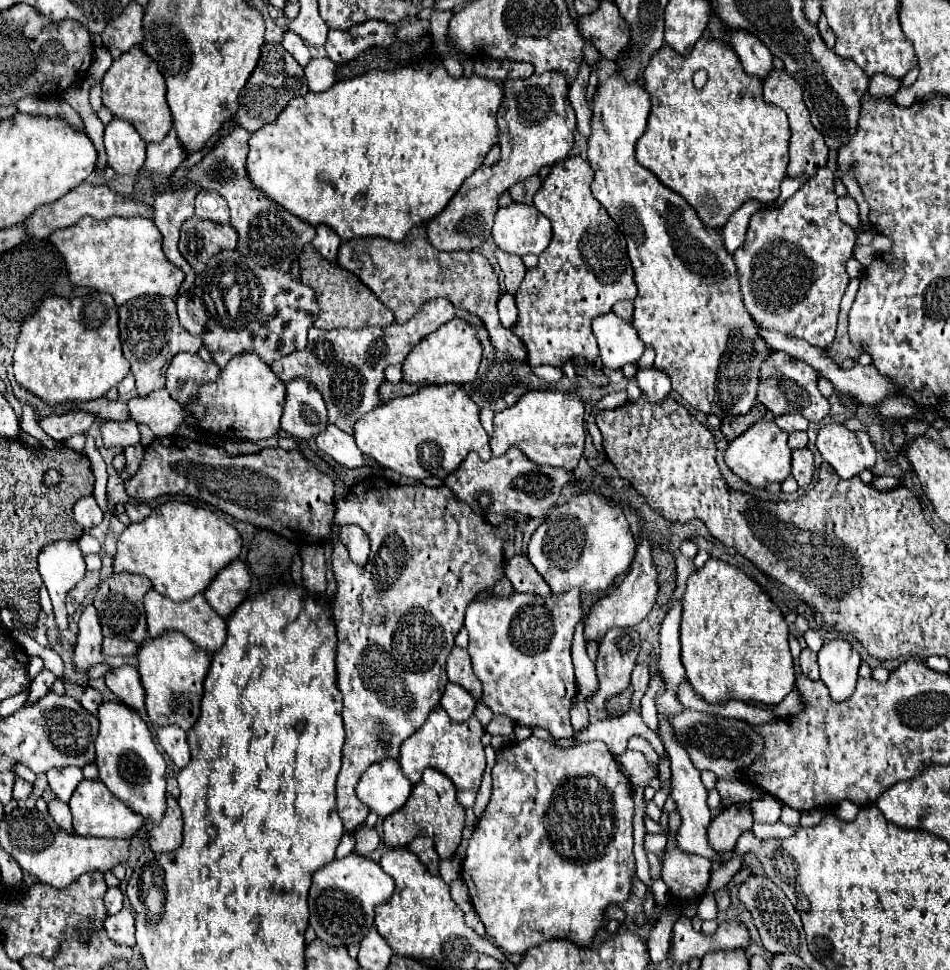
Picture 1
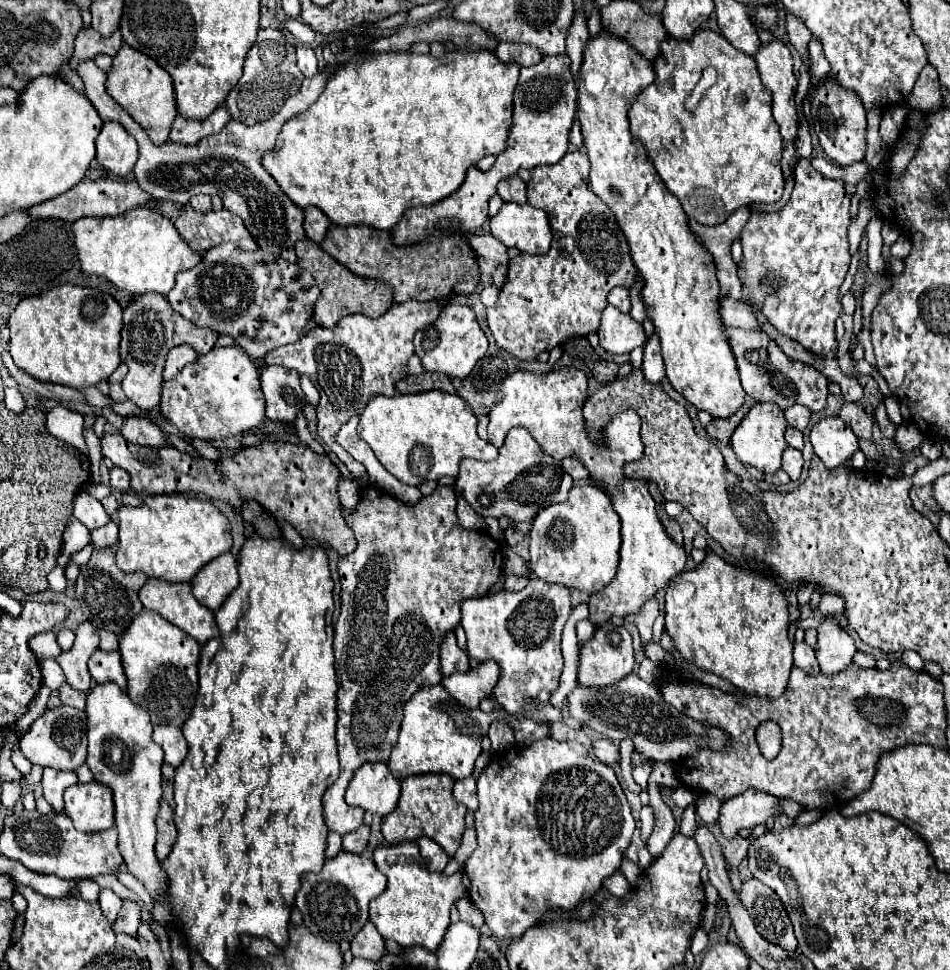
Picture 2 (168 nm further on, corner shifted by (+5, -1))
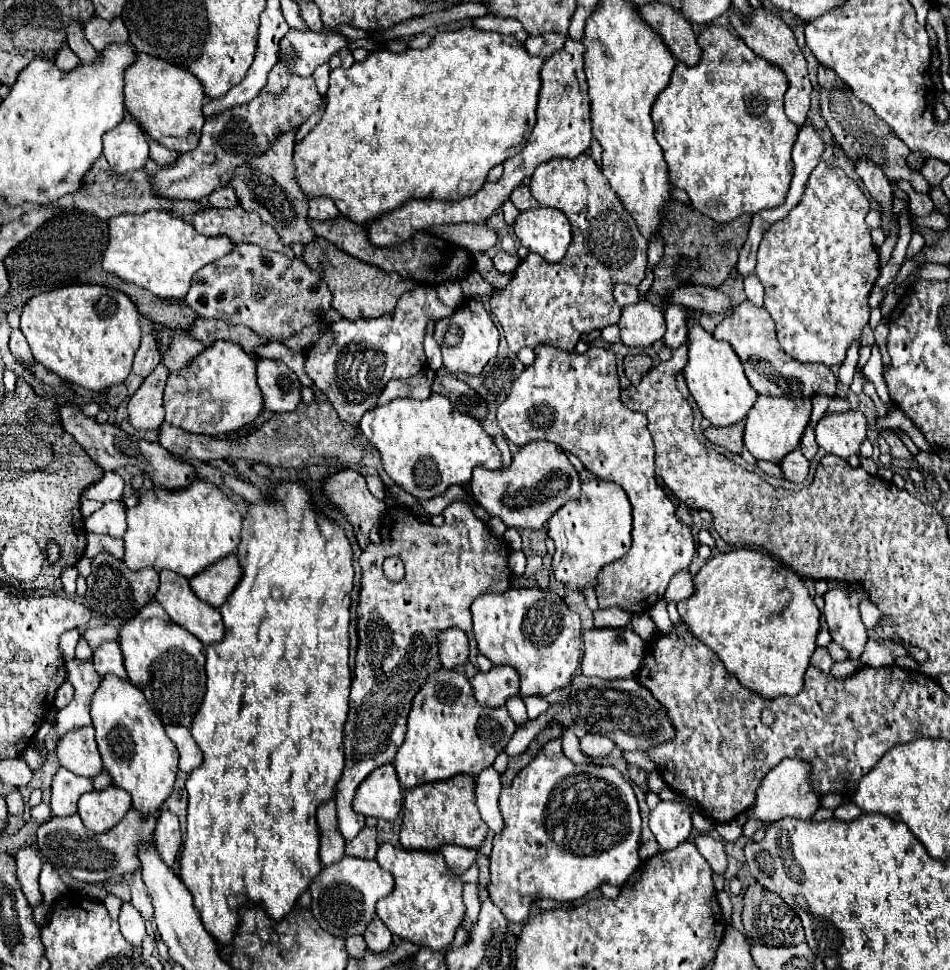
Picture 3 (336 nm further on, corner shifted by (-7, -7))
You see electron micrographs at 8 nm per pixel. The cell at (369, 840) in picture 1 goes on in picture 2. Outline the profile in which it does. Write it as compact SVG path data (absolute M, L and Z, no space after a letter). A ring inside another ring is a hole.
M361 825L357 831L343 837L343 851L363 853L367 847L367 841L369 841L369 827Z

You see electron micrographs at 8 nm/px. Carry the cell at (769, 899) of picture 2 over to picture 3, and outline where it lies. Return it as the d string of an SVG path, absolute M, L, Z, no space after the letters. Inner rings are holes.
M759 883L745 889L741 919L747 931L747 937L751 941L761 941L763 945L769 945L769 947L793 947L805 941L801 919L797 917L797 913L779 895L767 891Z

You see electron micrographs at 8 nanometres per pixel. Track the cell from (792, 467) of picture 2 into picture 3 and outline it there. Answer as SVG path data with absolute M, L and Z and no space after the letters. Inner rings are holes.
M795 449L787 457L783 457L779 467L781 467L783 477L793 483L803 483L809 473L809 461L803 457L803 453L799 449Z

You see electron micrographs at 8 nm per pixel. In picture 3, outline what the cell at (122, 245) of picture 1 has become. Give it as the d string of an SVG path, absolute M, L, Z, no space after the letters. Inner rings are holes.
M147 211L143 215L117 215L109 219L109 245L103 253L103 269L131 281L157 297L183 299L195 271L227 255L233 249L229 237L205 237L193 225L169 211Z

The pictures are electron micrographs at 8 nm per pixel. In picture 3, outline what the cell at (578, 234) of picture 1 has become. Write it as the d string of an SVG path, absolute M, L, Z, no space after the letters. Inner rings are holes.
M581 153L577 159L551 159L539 165L531 175L529 189L543 207L557 207L569 217L573 241L559 263L549 263L543 257L529 253L515 269L515 275L507 287L491 295L491 313L501 323L507 345L513 353L517 353L521 347L533 349L541 343L559 347L563 351L573 351L583 333L603 329L619 321L621 307L613 299L613 285L629 283L637 287L643 281L647 269L647 239L639 233L635 219L629 215L629 211L625 211L625 207L621 207L621 199L613 193L613 189L609 189L605 175L587 153Z

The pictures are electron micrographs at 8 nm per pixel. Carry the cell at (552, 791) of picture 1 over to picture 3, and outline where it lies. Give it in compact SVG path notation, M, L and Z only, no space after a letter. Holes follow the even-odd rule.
M559 739L549 741L537 757L517 773L511 787L501 791L499 807L505 827L493 841L491 885L487 891L491 901L513 923L525 923L529 907L537 897L573 901L599 889L603 883L621 887L641 863L637 855L641 817L633 787L611 765L577 765L569 761L561 751Z

